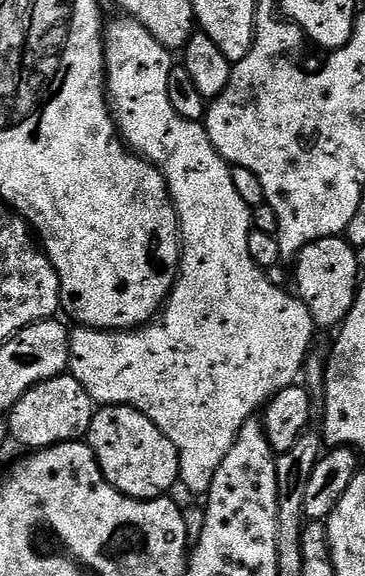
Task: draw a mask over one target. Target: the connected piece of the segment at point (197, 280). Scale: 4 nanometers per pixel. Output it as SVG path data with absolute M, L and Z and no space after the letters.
M120 17L113 24L106 26L103 31L104 50L105 50L105 94L108 100L109 112L113 115L113 124L117 127L117 134L121 136L124 144L129 150L134 151L136 155L141 156L147 162L152 163L154 167L157 167L161 171L161 176L165 178L165 184L169 186L169 196L173 199L173 207L177 211L177 225L179 228L179 242L181 244L181 262L177 268L177 277L173 280L173 289L169 293L168 299L165 300L164 307L161 308L159 314L150 319L144 327L134 327L132 331L99 331L96 327L82 327L78 326L76 329L69 332L69 365L67 368L68 374L75 377L75 381L79 381L79 385L83 385L83 389L87 389L87 393L93 398L94 404L104 405L106 407L130 407L135 409L139 413L143 413L143 417L147 417L153 422L154 425L167 437L167 441L171 441L171 445L175 445L177 450L177 456L179 457L179 483L183 488L186 487L193 495L201 495L200 497L208 496L211 489L211 481L215 481L215 473L219 469L219 465L223 465L223 457L227 455L231 449L231 445L235 441L235 437L239 433L239 429L243 429L243 425L247 420L252 418L261 408L264 408L265 404L269 402L273 396L281 392L284 387L292 387L298 382L299 376L302 374L305 366L307 356L310 354L311 348L309 346L313 343L313 331L315 332L315 324L311 313L306 309L305 304L301 302L300 298L296 294L284 291L281 287L276 287L271 280L268 279L266 272L259 265L255 265L255 261L251 261L251 253L247 250L247 237L250 231L254 230L253 225L253 212L247 205L246 201L243 201L242 197L239 197L238 190L235 189L235 184L232 180L233 167L226 163L223 156L221 156L215 149L215 145L211 145L211 137L205 132L204 126L201 123L192 123L187 121L183 117L179 117L179 113L175 113L174 107L171 105L171 97L167 94L167 81L169 80L169 74L171 69L175 65L175 59L172 59L170 48L162 45L159 40L147 29L143 29L143 25L139 25L131 18Z

